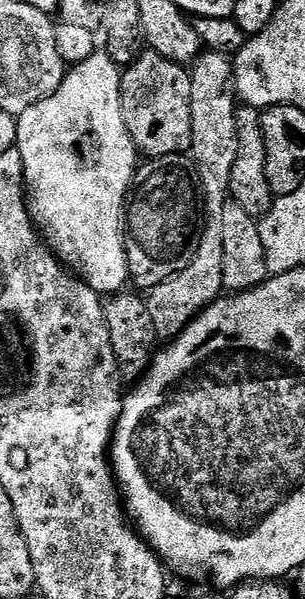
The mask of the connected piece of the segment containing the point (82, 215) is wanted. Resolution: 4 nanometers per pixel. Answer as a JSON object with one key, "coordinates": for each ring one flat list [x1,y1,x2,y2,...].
{"coordinates":[[97,50,81,64,71,65,67,69,63,82,54,94,30,106,30,110,18,117,16,143,24,162,26,196,30,201,34,223,57,261,101,294,123,293,126,288,124,283,127,285,130,280,126,201,137,179,138,149,126,126,120,93,121,75,121,69,107,51]]}

